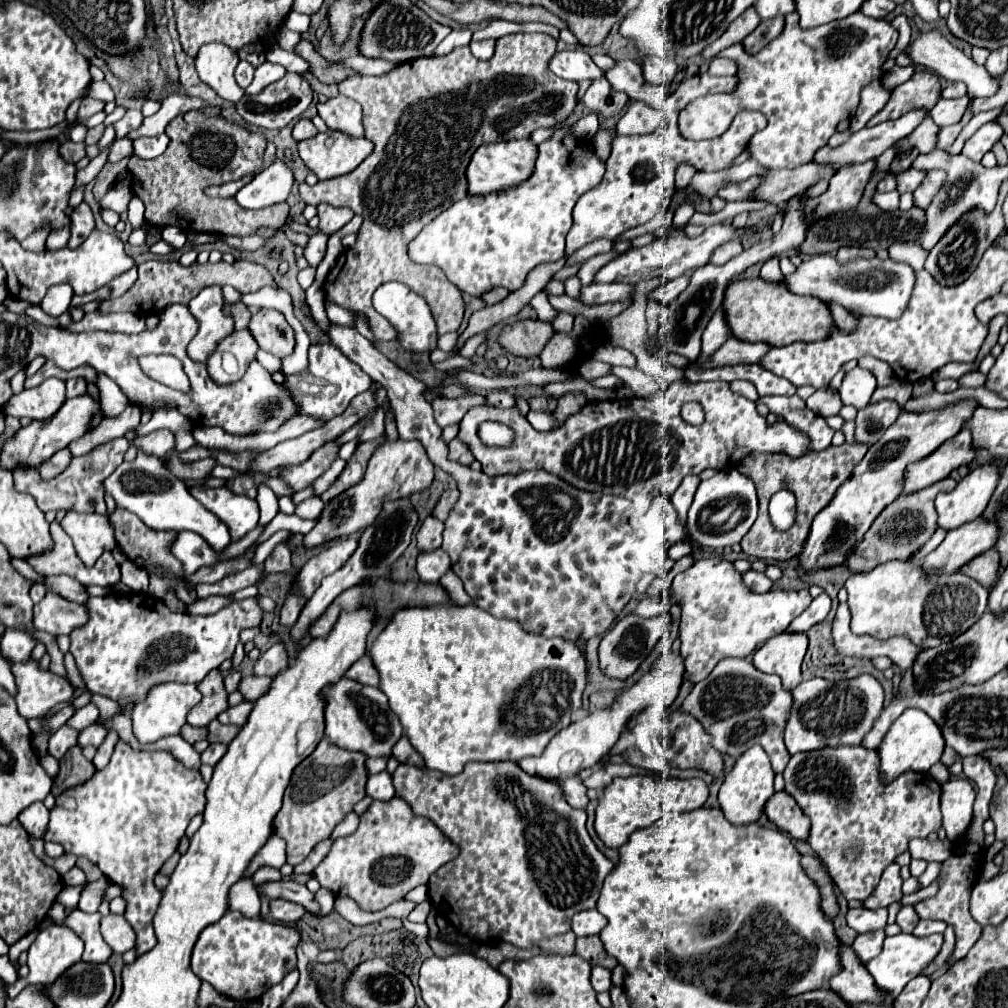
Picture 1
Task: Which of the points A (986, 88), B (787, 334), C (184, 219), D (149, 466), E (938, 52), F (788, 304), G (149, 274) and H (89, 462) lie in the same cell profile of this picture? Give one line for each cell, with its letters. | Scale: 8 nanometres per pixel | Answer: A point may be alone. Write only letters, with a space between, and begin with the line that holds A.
A E
B F
C
D
G
H

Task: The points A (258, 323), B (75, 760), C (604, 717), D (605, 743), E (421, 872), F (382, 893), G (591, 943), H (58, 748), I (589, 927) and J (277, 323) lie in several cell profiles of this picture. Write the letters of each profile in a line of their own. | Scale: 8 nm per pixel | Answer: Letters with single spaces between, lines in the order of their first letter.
A J
B
C D
E F
G
H
I

